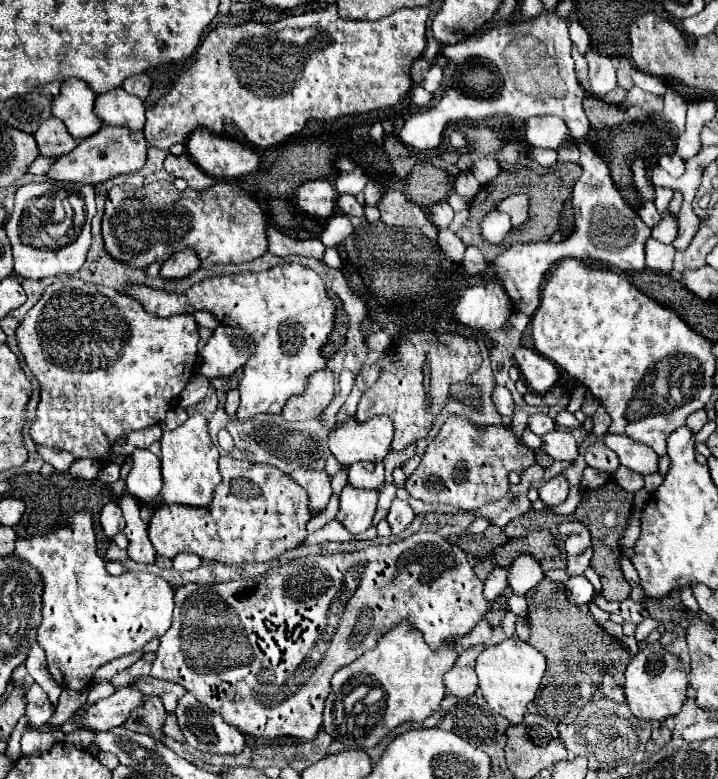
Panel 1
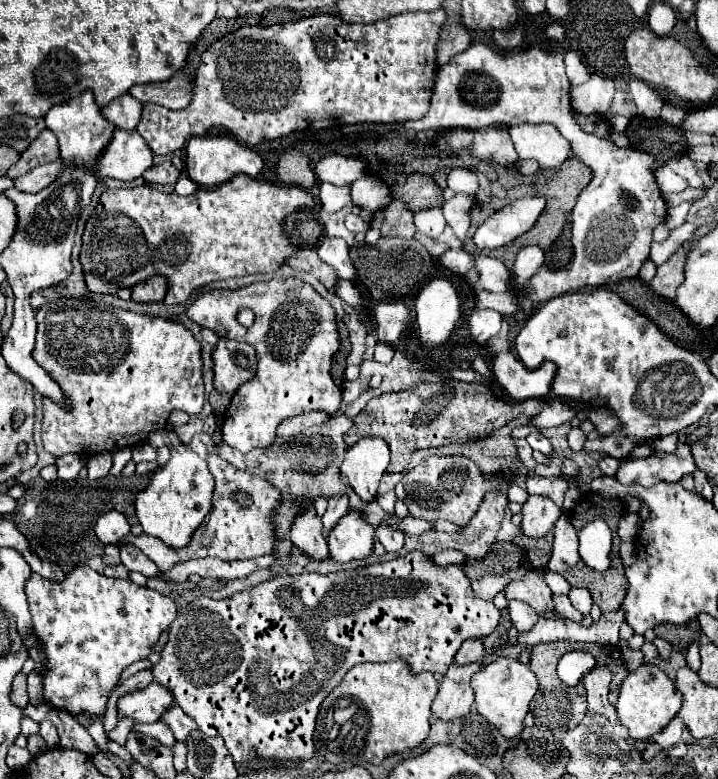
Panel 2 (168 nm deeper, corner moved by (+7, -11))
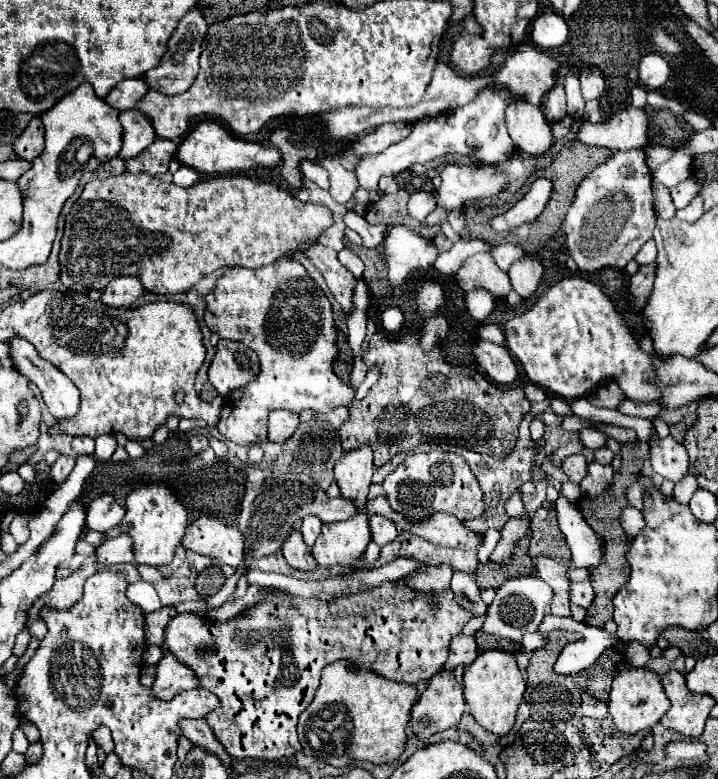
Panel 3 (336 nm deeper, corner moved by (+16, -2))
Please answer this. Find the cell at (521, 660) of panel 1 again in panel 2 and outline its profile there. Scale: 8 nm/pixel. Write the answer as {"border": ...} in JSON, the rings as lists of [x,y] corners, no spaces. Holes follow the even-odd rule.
{"border":[[[497,657],[491,665],[483,667],[471,677],[471,687],[475,691],[475,707],[485,717],[485,721],[495,725],[505,739],[519,737],[523,731],[523,719],[537,691],[537,677],[533,671],[517,659]]]}

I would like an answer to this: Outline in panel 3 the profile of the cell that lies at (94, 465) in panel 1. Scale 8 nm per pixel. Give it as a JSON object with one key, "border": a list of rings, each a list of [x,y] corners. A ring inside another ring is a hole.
{"border":[[[75,436],[71,445],[78,455],[90,455],[95,450],[95,440],[87,436]]]}

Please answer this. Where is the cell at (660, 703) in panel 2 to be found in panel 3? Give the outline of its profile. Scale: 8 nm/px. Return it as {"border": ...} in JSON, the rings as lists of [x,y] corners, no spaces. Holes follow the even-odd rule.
{"border":[[[624,668],[612,680],[612,690],[608,698],[610,716],[620,732],[636,734],[640,730],[652,728],[670,708],[670,698],[666,696],[660,678],[648,668]]]}

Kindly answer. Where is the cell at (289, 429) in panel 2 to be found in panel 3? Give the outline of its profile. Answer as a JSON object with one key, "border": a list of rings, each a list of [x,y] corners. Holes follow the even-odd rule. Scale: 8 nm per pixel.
{"border":[[[276,410],[268,416],[268,440],[270,442],[284,442],[292,436],[300,422],[300,414],[292,410]]]}

